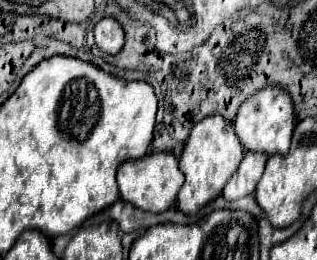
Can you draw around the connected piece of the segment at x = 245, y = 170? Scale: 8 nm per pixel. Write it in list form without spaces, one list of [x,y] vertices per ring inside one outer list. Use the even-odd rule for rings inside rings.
[[[247,152],[243,156],[237,172],[225,184],[223,196],[227,200],[237,200],[237,198],[245,198],[245,196],[253,194],[257,182],[263,176],[263,168],[265,168],[267,158],[269,156],[263,152]]]

